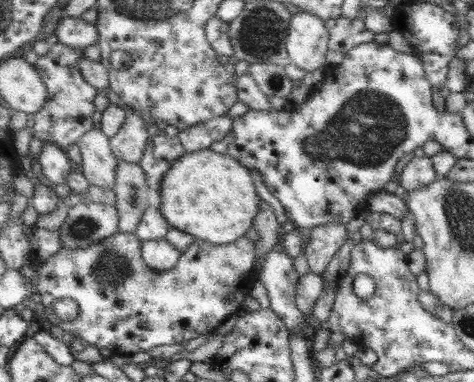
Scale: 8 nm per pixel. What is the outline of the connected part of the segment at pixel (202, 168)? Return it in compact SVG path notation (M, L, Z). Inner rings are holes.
M210 149L185 153L179 157L165 173L160 190L160 209L168 223L196 238L216 245L239 241L254 226L254 220L260 209L262 198L254 185L252 171L243 166L228 153L214 152Z

